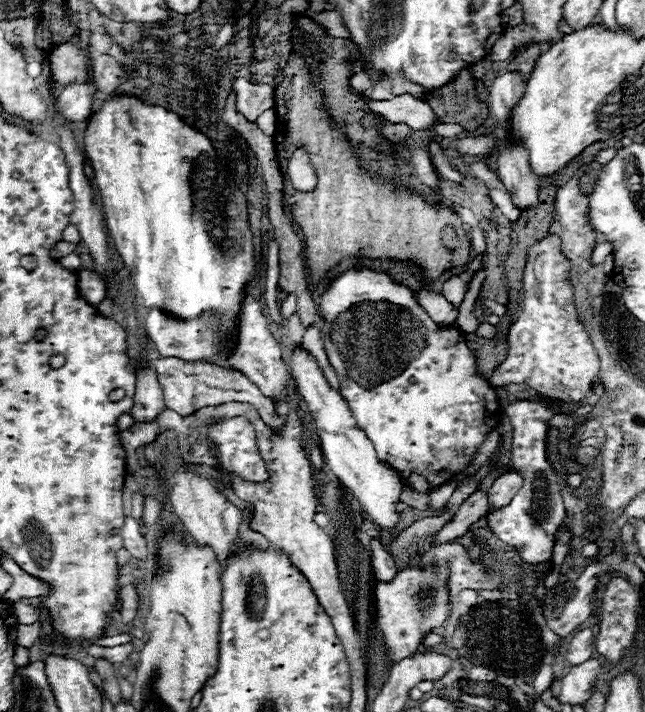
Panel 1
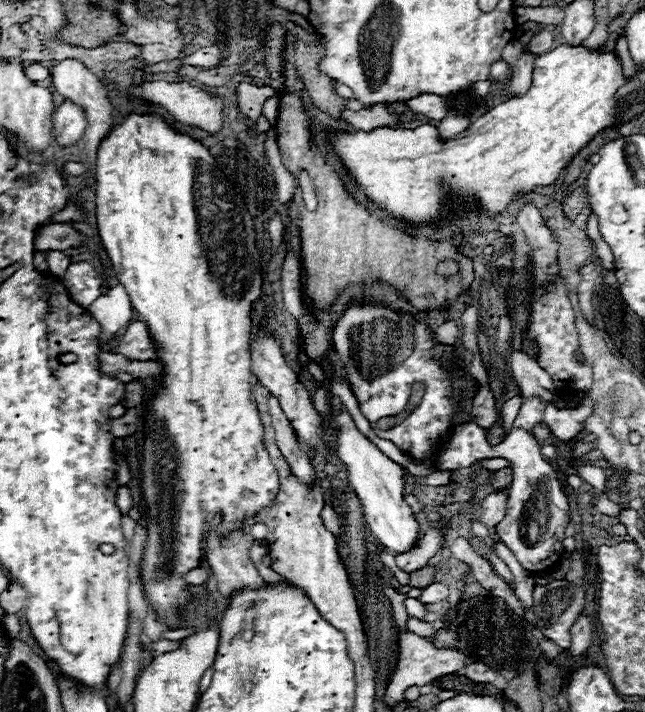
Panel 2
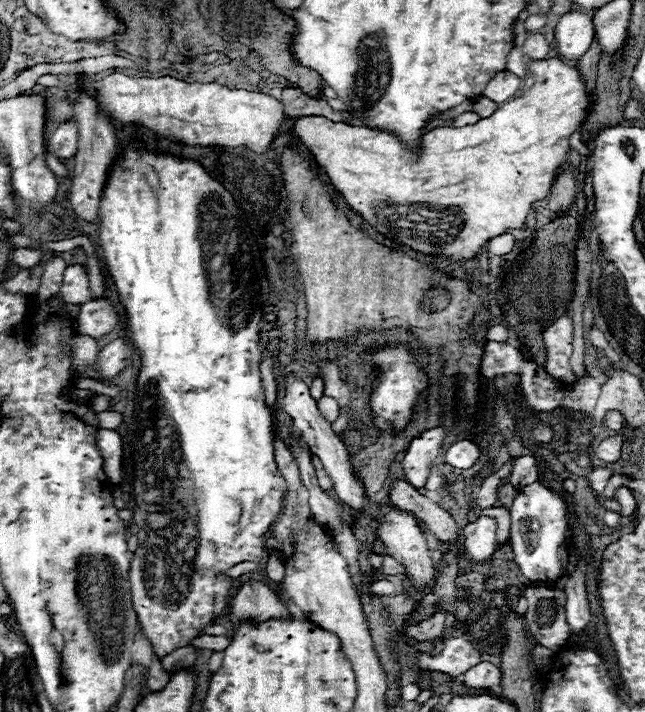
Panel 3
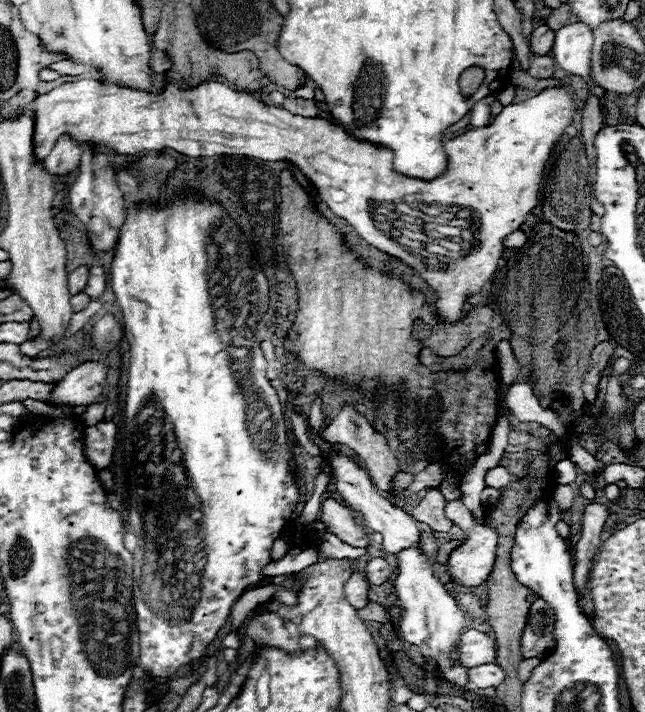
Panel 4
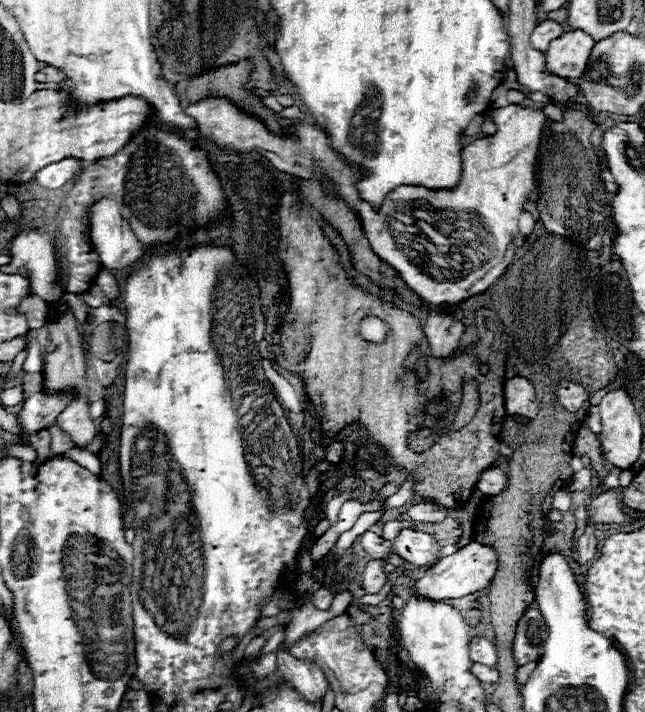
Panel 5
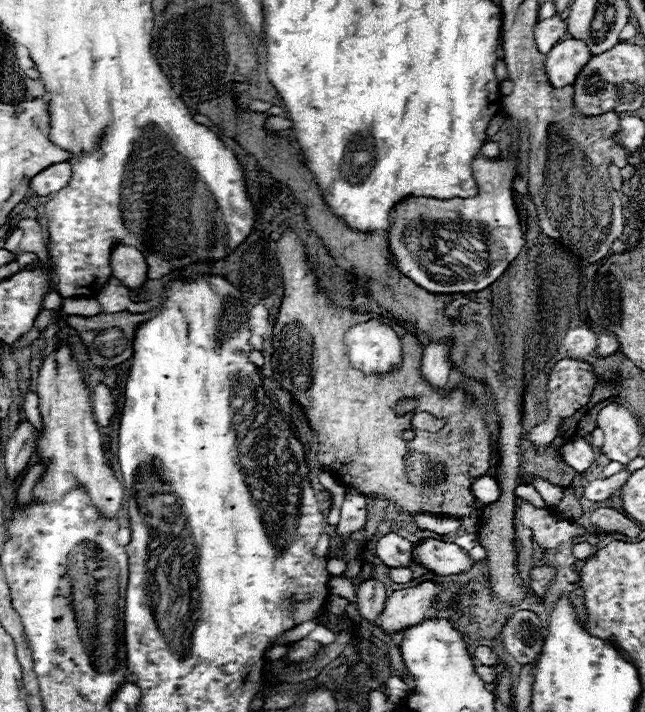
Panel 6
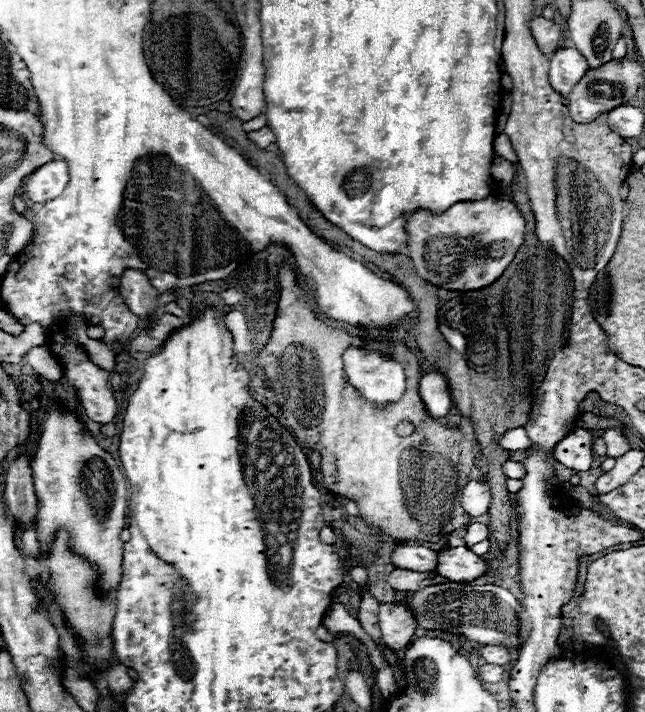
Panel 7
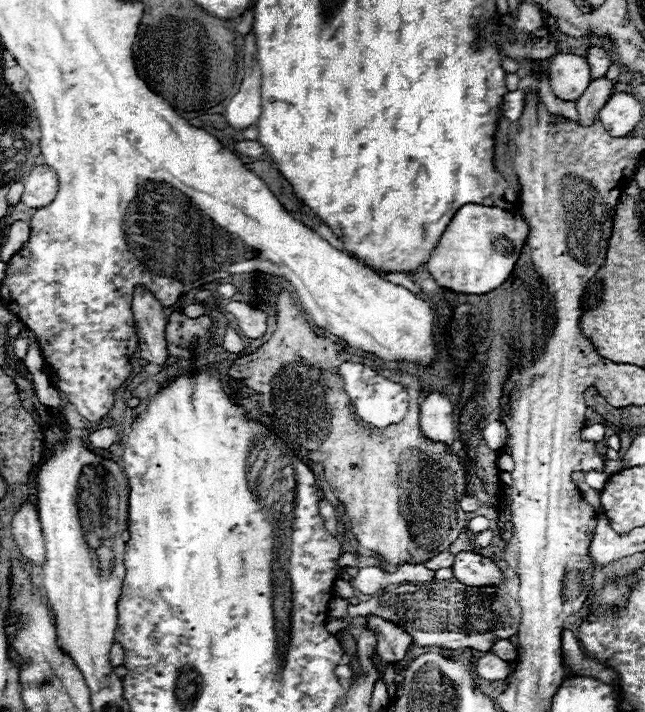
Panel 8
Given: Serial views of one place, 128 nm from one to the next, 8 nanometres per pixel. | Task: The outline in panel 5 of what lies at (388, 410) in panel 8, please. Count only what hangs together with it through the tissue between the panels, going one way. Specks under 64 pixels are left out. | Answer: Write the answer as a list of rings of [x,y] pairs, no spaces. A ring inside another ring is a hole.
[[[366,316],[360,320],[358,334],[368,342],[376,342],[376,344],[382,342],[386,338],[386,332],[388,332],[388,324],[384,324],[380,318]]]

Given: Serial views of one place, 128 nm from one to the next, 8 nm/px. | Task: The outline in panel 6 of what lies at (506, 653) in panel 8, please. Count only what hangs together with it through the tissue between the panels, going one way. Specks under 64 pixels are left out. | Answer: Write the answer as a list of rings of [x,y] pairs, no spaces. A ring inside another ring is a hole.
[[[478,646],[478,648],[474,650],[474,658],[478,658],[484,666],[494,666],[494,664],[498,664],[498,654],[496,654],[492,648],[488,648],[488,646]]]

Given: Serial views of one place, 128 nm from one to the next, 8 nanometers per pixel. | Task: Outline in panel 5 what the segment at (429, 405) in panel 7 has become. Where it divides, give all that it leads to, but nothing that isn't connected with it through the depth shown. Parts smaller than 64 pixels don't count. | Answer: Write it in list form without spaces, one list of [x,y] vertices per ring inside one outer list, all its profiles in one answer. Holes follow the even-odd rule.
[[[428,316],[424,334],[428,338],[434,358],[448,358],[456,352],[462,338],[462,324],[448,320],[448,316]]]

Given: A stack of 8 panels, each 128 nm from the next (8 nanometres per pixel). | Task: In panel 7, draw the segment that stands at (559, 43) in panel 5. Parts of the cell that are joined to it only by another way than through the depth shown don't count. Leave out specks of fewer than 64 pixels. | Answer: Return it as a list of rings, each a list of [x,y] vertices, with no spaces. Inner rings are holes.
[[[560,48],[550,56],[550,86],[568,96],[588,68],[588,60],[576,48]]]

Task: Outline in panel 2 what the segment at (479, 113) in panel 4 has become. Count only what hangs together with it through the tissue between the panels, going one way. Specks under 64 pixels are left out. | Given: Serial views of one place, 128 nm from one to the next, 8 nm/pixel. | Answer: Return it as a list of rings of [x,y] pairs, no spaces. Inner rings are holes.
[[[502,60],[494,62],[490,68],[490,78],[495,85],[503,85],[510,78],[509,66]]]

